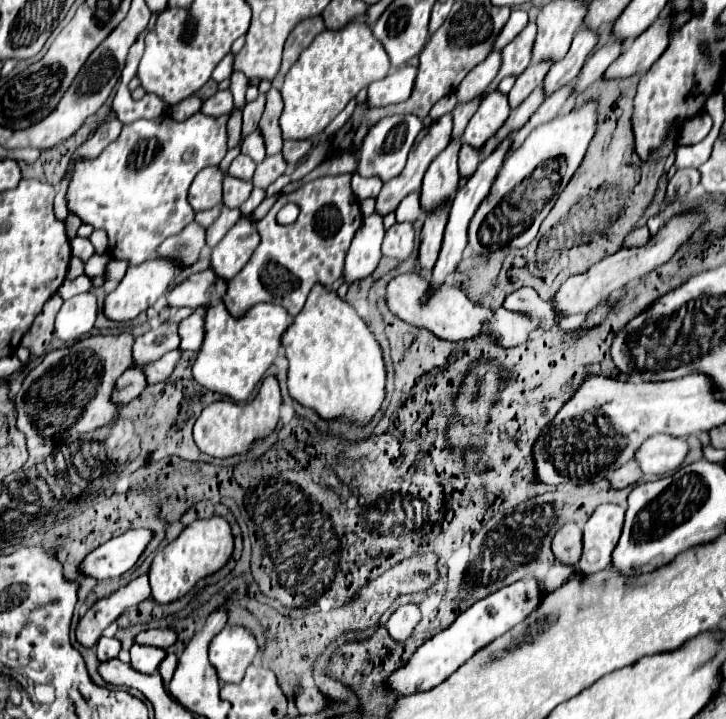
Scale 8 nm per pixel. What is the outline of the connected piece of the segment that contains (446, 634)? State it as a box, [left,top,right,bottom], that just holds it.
[389,579,543,695]

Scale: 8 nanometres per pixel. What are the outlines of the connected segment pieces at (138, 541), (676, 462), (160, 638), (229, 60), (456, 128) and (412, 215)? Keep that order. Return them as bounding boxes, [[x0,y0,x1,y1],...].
[[81,529,151,583],[637,435,689,475],[135,629,177,649],[213,53,235,81],[451,97,479,139],[395,193,423,223]]

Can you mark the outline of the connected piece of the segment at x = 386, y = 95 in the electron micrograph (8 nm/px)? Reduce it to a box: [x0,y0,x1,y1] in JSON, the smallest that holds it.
[367,65,417,107]

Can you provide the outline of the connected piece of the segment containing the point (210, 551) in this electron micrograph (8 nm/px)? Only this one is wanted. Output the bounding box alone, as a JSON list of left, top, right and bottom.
[149,515,233,603]

